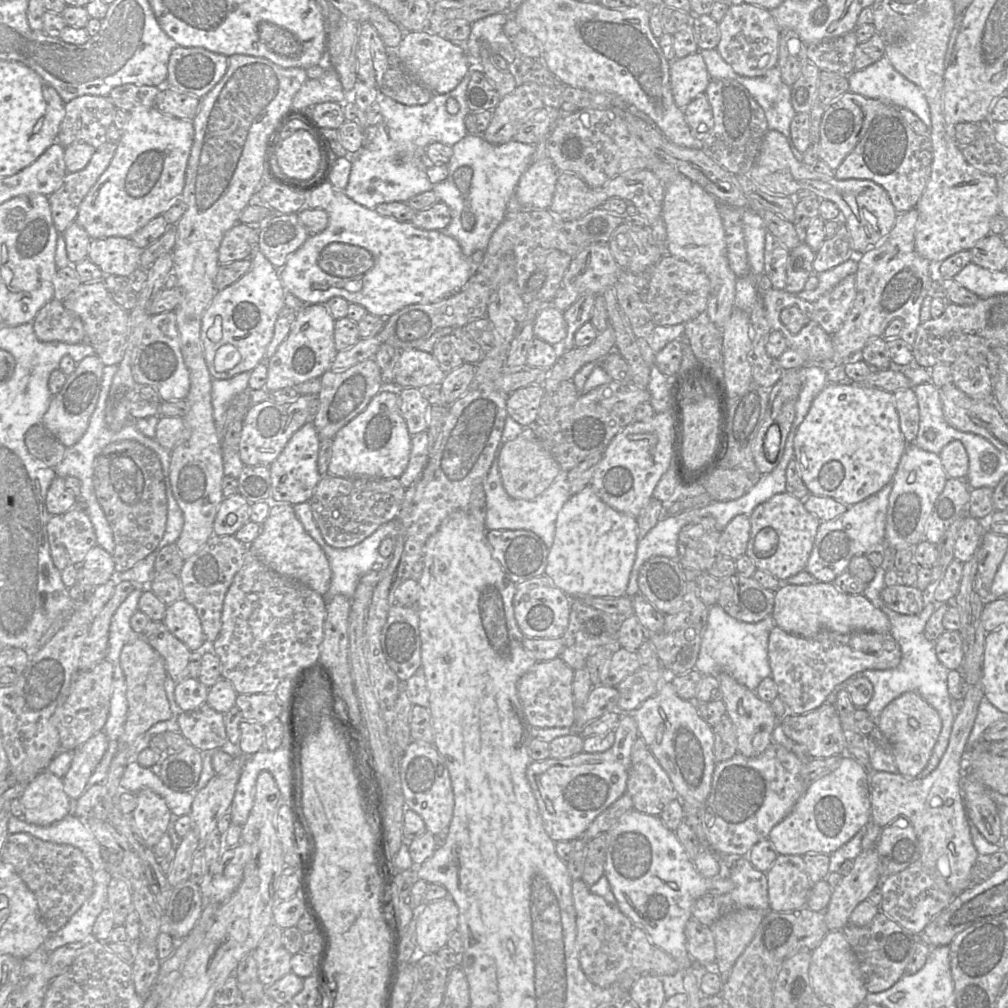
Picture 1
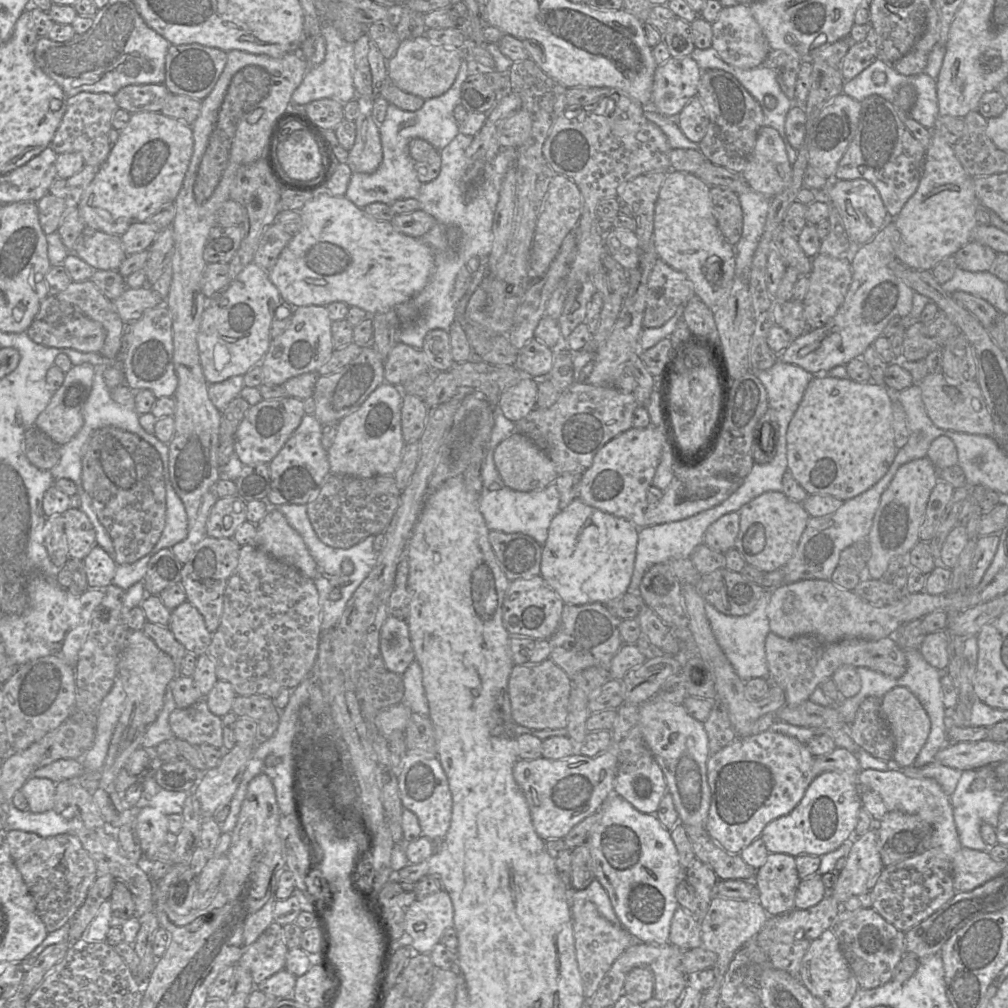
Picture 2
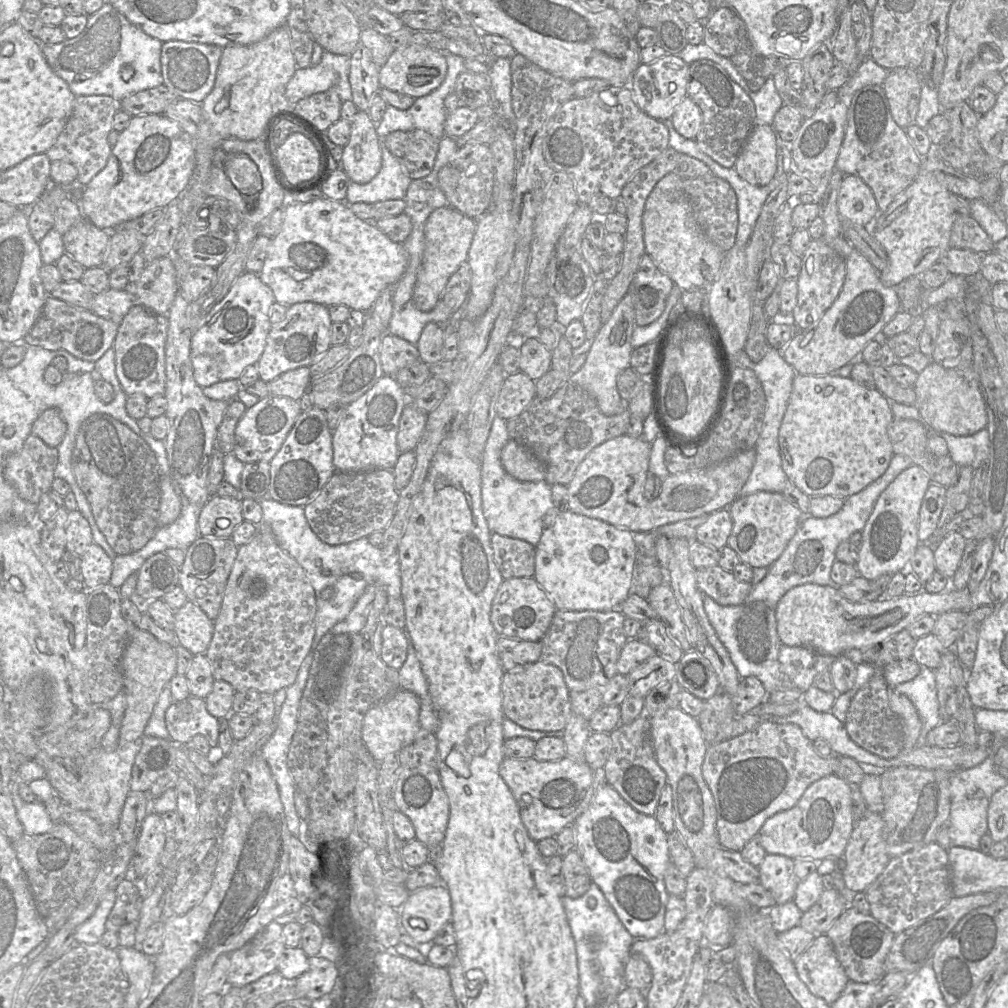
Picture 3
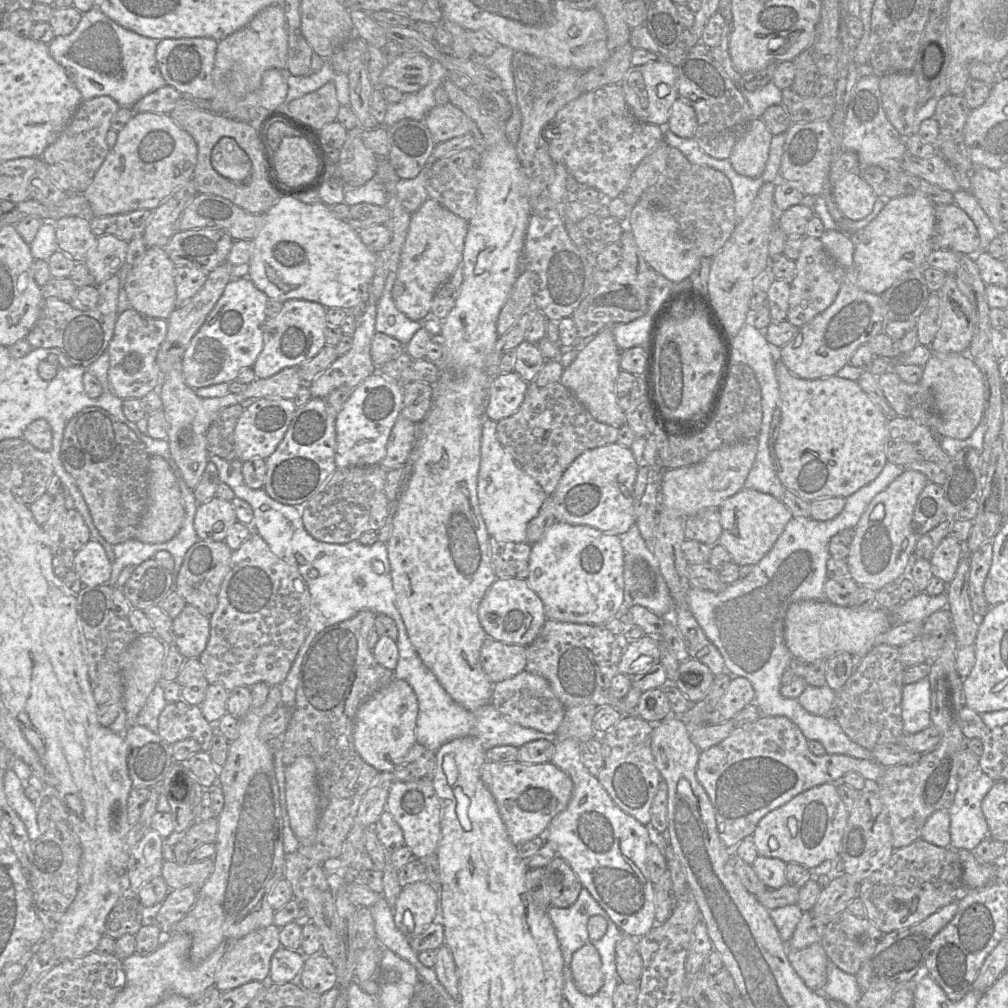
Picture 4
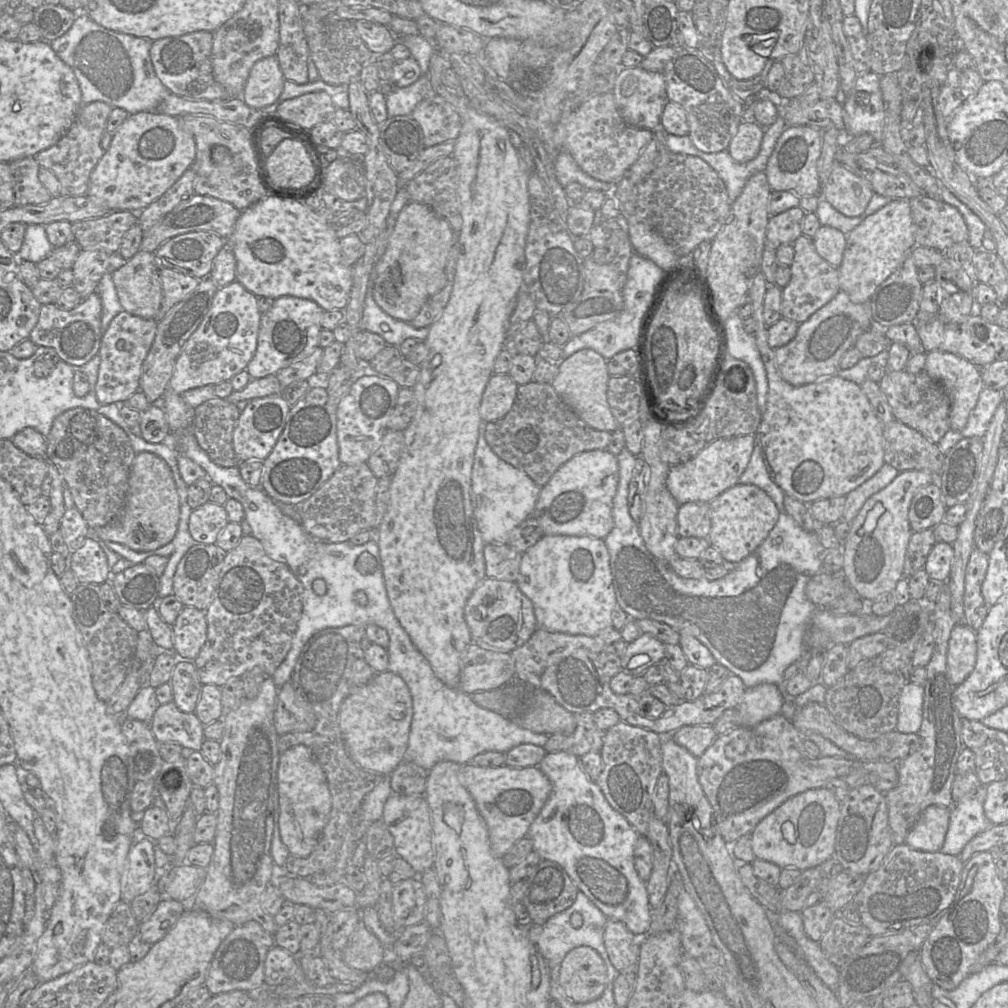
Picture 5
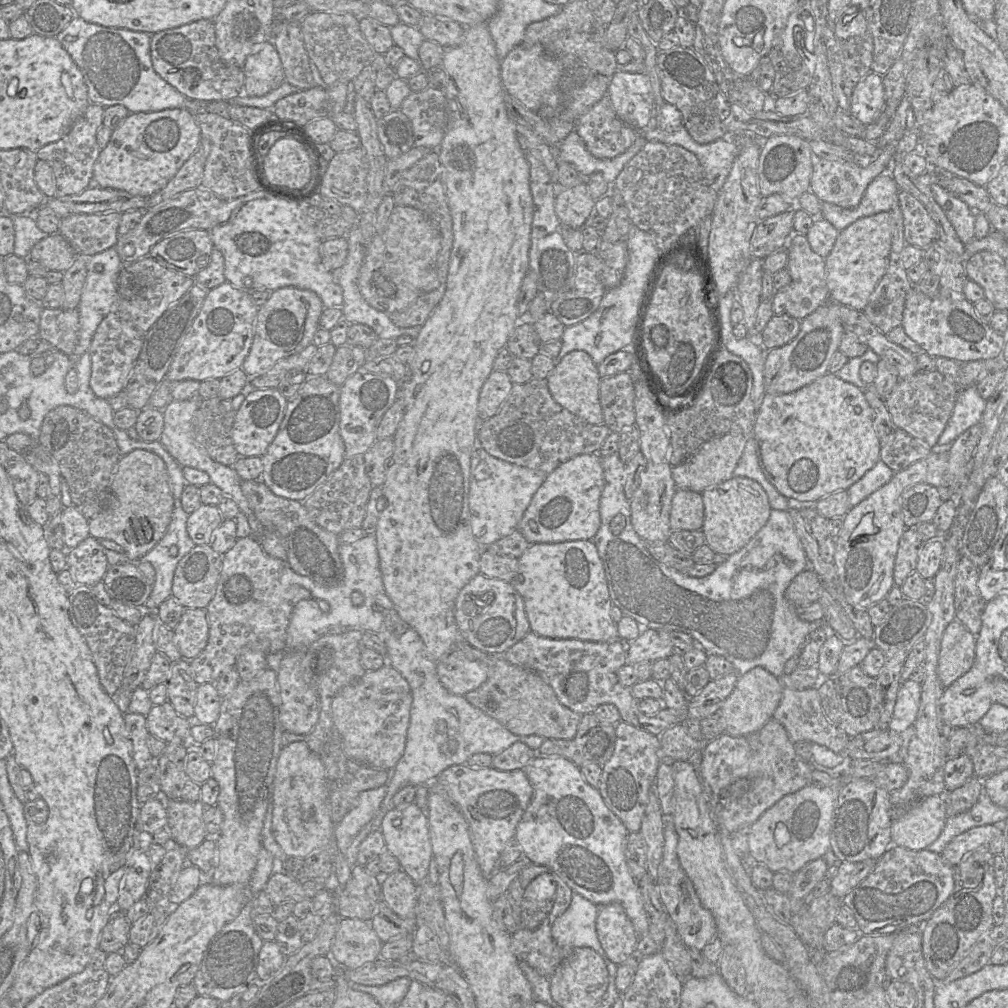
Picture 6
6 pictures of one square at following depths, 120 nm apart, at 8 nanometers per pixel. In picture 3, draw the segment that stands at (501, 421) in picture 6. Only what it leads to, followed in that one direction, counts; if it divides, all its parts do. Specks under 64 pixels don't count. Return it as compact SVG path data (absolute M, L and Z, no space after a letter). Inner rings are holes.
M567 380L552 397L541 399L535 396L521 414L506 421L506 427L510 439L529 449L543 463L545 467L545 481L548 484L568 485L573 479L579 464L593 448L606 440L626 434L625 431L630 415L627 408L613 416L604 415L599 410L593 396L578 385Z

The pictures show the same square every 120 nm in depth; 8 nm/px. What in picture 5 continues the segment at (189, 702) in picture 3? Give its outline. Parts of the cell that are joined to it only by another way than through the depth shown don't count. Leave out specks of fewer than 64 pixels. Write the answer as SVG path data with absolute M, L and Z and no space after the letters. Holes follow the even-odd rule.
M174 701L160 705L150 729L158 742L174 742L186 751L200 751L205 740L204 725L195 712L181 711Z

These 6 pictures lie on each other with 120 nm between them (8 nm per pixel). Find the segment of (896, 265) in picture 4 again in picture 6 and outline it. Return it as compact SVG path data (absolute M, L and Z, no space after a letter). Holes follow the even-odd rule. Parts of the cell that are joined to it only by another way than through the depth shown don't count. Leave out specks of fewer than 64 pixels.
M890 212L859 218L839 231L830 254L825 258L829 299L862 311L887 270L891 238Z

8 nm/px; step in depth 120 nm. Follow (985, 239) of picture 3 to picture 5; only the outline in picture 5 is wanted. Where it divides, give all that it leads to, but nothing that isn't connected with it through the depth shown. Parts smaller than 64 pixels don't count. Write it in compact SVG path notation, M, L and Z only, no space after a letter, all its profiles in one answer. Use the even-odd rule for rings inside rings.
M926 195L909 199L915 225L916 246L940 252L951 245L968 240L968 228L957 208Z

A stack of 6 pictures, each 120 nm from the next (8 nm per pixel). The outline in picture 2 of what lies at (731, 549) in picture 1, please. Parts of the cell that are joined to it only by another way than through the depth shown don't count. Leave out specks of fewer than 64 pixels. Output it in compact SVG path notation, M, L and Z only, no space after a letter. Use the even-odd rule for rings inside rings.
M729 512L708 526L704 533L703 543L722 553L735 547L739 533L739 513Z

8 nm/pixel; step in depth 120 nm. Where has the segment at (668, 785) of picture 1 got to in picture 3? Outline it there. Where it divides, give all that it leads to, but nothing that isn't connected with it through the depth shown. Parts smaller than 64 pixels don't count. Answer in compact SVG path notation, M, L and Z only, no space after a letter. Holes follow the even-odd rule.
M641 715L629 724L619 724L609 735L612 746L603 768L606 783L637 812L655 816L662 789L667 784L667 777L655 757L650 718Z

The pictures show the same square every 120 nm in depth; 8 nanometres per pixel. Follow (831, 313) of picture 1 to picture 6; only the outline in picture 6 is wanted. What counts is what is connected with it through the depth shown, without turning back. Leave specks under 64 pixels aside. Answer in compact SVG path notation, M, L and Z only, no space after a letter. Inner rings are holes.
M794 233L785 248L788 251L787 269L791 276L788 286L777 290L772 297L774 315L789 315L798 320L814 312L829 299L825 258L813 251L806 235Z

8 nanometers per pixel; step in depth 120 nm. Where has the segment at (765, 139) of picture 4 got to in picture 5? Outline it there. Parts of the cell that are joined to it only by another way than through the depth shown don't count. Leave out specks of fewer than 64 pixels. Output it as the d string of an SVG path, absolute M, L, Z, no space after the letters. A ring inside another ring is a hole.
M742 121L727 148L731 157L738 163L754 159L759 153L764 129L756 122Z

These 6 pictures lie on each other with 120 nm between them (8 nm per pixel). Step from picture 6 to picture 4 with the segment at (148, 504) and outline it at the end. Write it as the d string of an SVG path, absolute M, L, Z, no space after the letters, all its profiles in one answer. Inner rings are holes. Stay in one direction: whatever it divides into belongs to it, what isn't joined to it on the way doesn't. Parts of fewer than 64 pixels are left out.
M151 455L150 470L150 494L145 498L145 513L136 531L135 539L155 544L167 542L178 533L185 518L185 508L177 479L166 460L161 456Z

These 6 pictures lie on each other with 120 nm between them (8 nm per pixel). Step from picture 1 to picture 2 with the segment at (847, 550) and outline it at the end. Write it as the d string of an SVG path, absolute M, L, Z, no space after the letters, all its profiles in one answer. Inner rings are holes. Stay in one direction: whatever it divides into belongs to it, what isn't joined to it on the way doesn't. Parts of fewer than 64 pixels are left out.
M911 432L908 442L898 450L887 473L875 485L858 496L844 501L843 505L834 513L820 517L810 516L796 551L782 568L785 574L784 583L793 583L803 579L831 579L833 572L839 565L841 552L846 547L855 545L862 539L867 539L881 496L898 469L907 462L927 457L924 453L918 453L916 449L917 434Z

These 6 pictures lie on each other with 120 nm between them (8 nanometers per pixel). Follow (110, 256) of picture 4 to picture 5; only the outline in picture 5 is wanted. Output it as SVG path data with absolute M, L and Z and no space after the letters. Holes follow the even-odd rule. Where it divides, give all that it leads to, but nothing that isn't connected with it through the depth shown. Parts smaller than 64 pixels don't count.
M81 250L72 271L73 287L84 299L96 291L100 279L109 271L109 254L100 250Z

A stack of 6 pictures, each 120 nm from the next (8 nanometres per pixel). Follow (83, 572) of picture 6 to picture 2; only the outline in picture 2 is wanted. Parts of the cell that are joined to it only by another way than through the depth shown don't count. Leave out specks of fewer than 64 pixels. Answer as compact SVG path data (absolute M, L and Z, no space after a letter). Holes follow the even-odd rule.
M95 545L84 564L89 588L106 588L113 583L117 564L102 547Z

